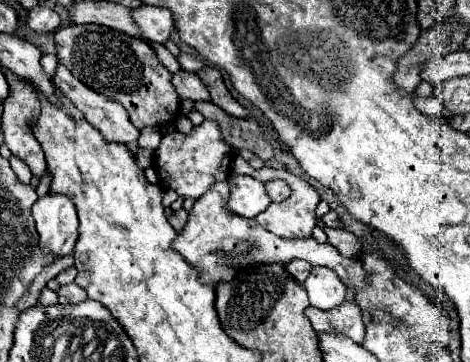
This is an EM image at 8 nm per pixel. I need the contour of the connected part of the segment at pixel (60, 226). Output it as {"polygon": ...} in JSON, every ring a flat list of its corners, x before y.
{"polygon":[[46,194,32,206,32,216,40,234,40,248,54,258,70,256,78,240,78,216,68,196]]}

